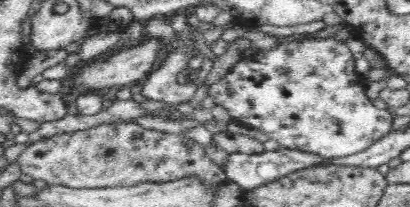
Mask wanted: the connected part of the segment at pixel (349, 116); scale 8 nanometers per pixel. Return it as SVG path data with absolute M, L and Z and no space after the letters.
M334 37L325 39L310 38L300 41L285 40L282 41L280 45L268 51L262 50L251 57L242 57L241 60L231 67L230 71L224 77L218 82L209 85L208 98L213 100L214 105L222 105L222 107L225 107L234 121L263 131L270 139L274 139L274 141L278 142L281 148L316 154L316 156L321 156L328 160L337 159L338 157L348 158L356 153L361 153L369 149L376 141L379 141L382 137L391 133L391 125L394 117L388 110L376 107L376 104L366 96L366 83L364 82L366 77L356 72L354 61L354 55L346 46L346 42L336 40Z

